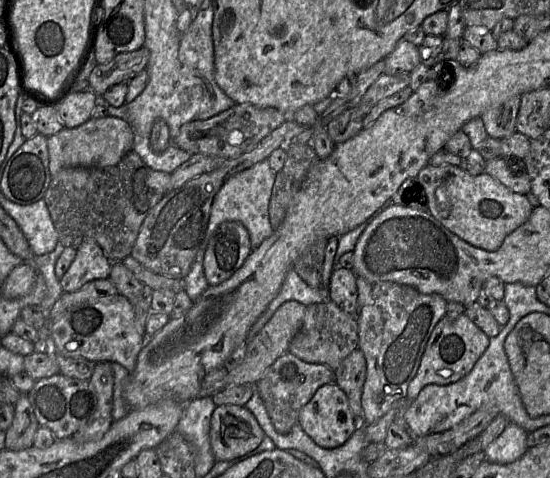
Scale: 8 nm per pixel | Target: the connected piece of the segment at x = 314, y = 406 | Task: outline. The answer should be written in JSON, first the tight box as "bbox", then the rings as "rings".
{"bbox":[298,382,356,449],"rings":[[[335,382],[325,384],[316,391],[311,400],[300,410],[298,423],[303,431],[324,449],[334,449],[343,445],[356,430],[356,421],[348,398]]]}

